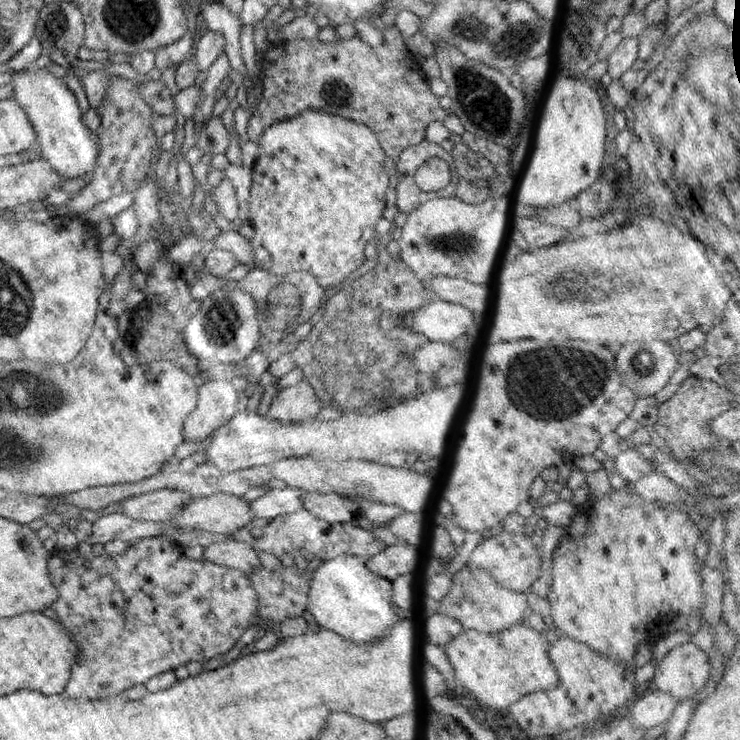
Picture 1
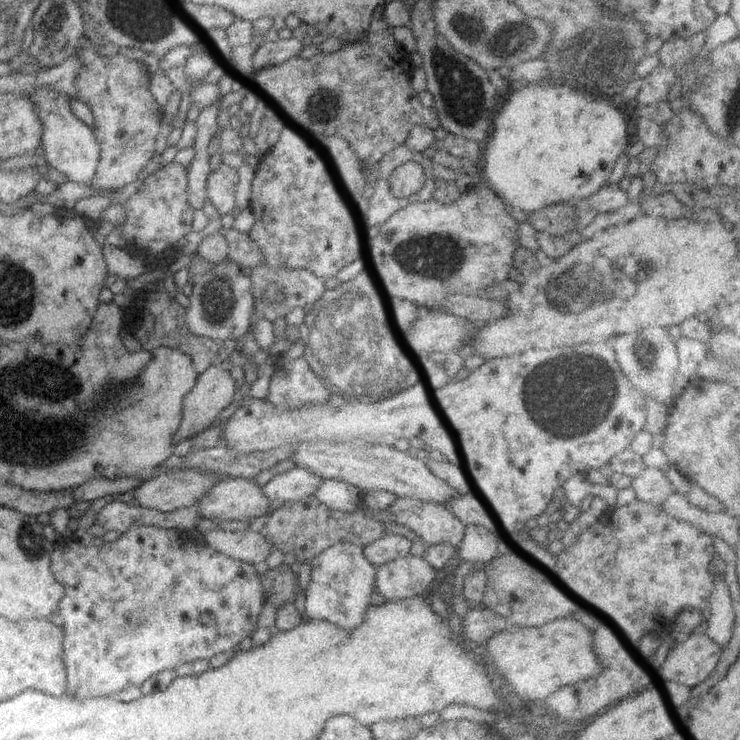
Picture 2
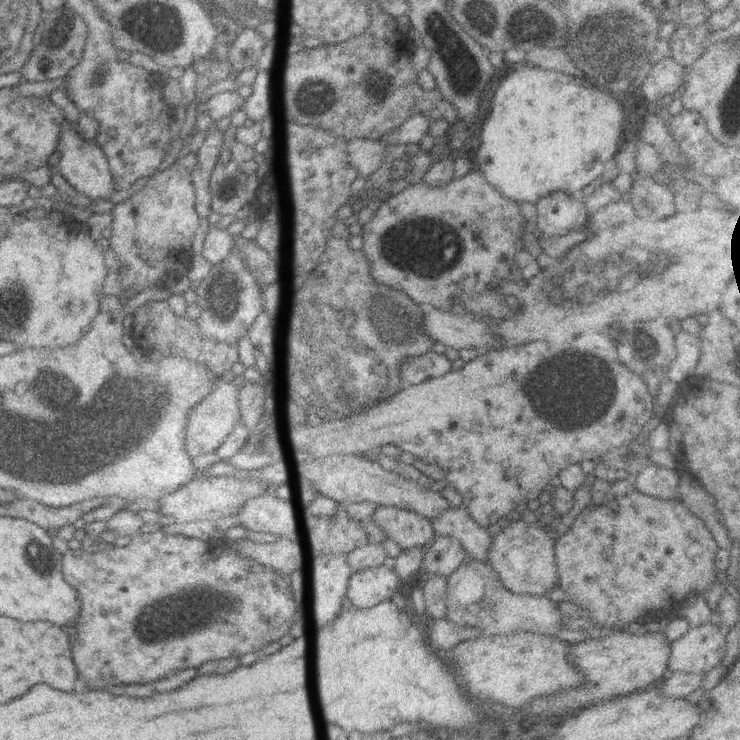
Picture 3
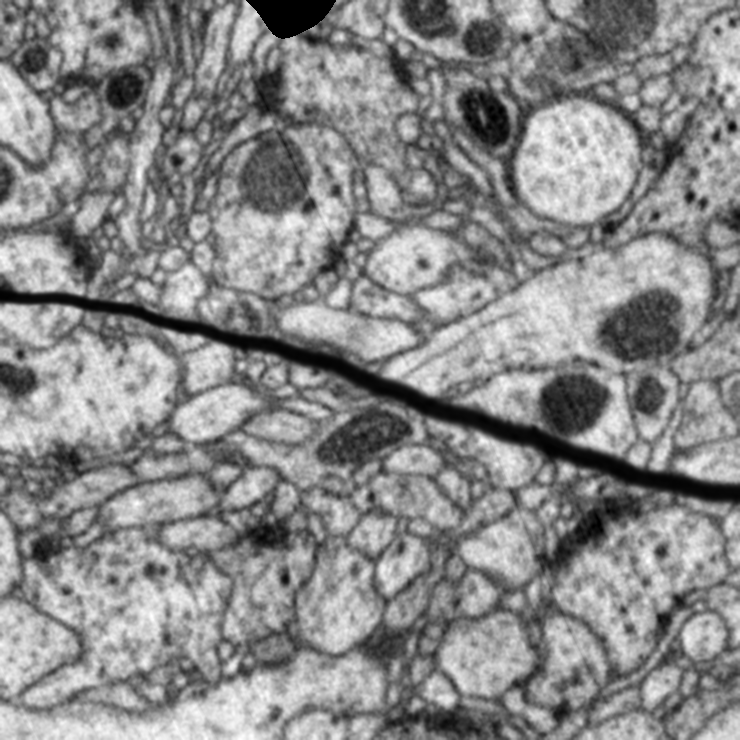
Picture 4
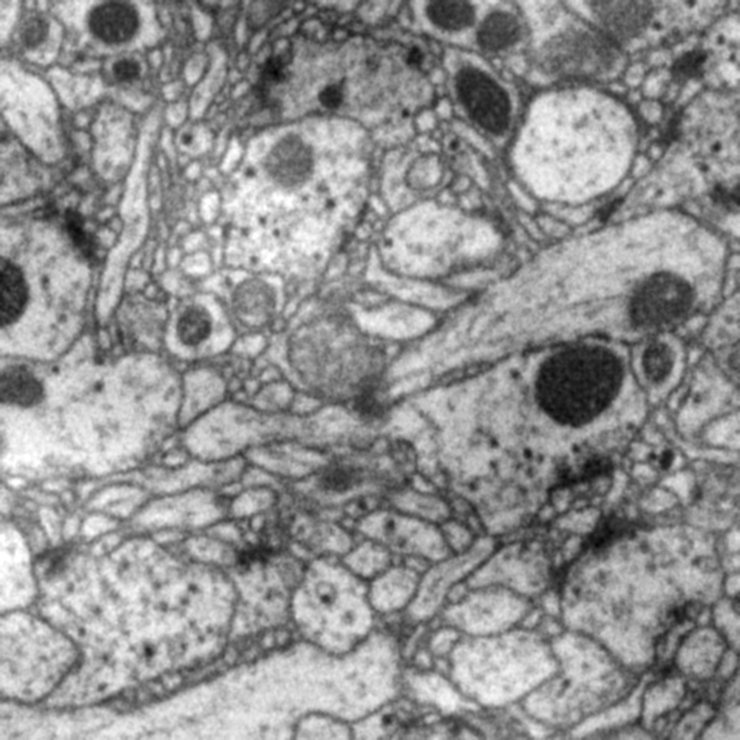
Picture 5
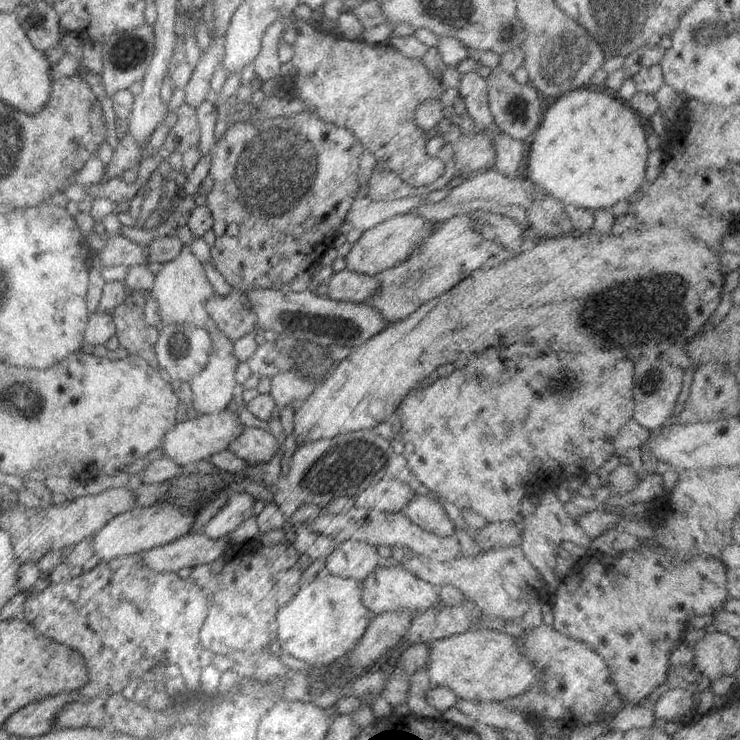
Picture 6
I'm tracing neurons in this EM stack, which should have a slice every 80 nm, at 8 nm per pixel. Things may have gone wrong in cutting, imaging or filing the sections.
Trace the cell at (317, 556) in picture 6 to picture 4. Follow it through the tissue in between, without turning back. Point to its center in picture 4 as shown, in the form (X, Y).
(339, 519)

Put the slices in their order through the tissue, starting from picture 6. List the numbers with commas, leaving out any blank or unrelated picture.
6, 4, 5, 1, 2, 3

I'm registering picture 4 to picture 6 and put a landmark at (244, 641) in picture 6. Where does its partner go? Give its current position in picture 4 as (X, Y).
(262, 636)

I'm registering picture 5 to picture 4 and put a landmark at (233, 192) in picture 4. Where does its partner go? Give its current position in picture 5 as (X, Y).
(245, 177)

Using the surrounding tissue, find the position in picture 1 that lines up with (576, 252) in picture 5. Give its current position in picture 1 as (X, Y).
(556, 257)

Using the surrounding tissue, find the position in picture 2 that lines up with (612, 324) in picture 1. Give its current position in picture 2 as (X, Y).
(613, 320)

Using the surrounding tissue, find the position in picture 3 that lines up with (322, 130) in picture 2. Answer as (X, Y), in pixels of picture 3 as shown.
(313, 120)

